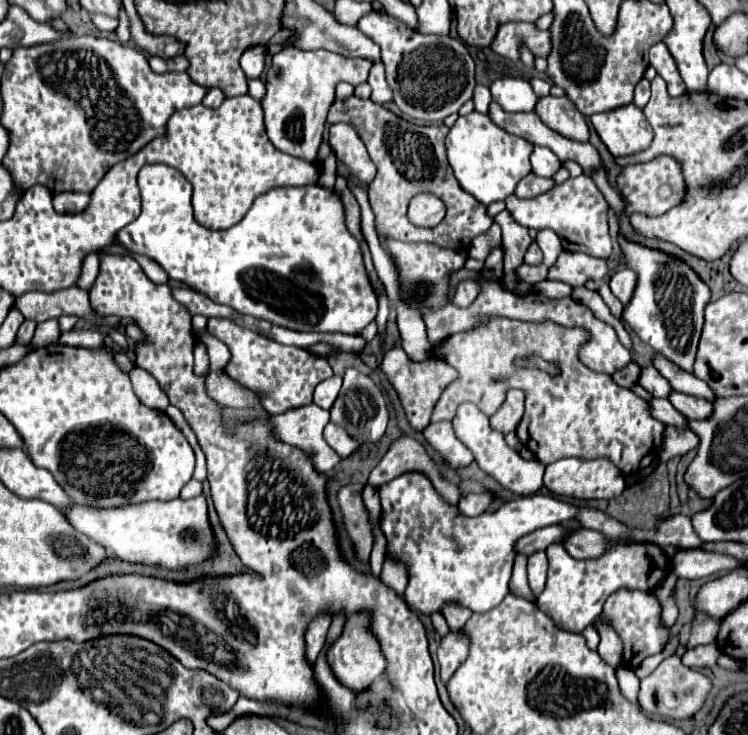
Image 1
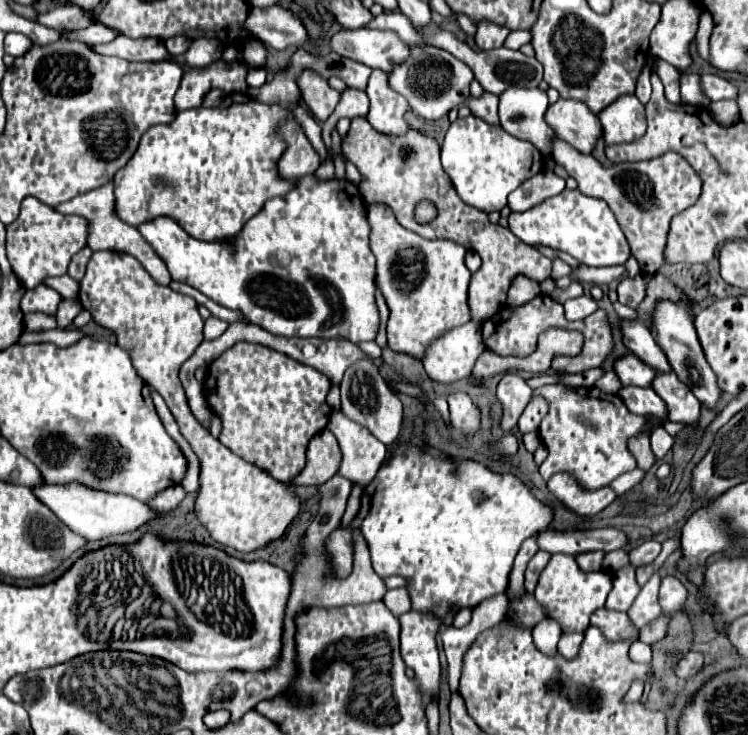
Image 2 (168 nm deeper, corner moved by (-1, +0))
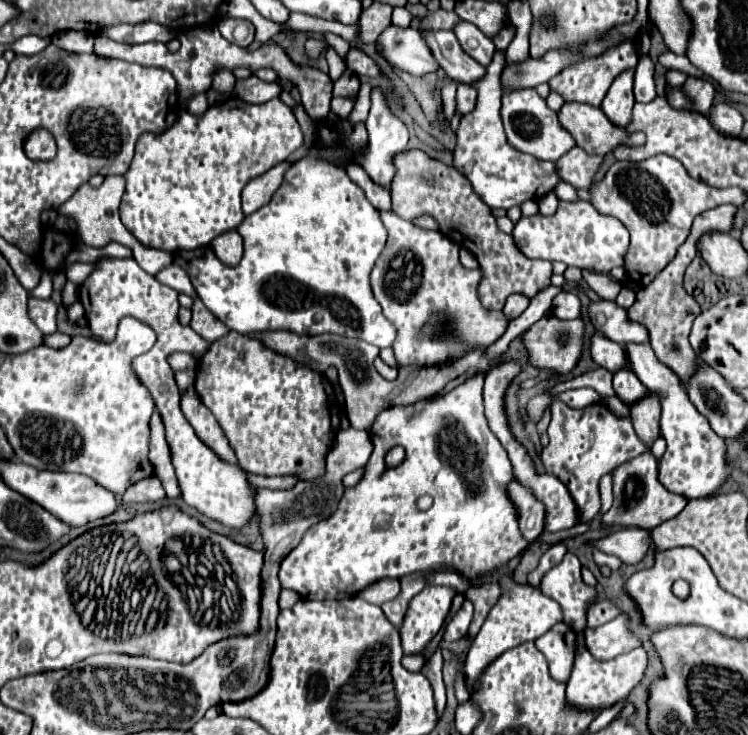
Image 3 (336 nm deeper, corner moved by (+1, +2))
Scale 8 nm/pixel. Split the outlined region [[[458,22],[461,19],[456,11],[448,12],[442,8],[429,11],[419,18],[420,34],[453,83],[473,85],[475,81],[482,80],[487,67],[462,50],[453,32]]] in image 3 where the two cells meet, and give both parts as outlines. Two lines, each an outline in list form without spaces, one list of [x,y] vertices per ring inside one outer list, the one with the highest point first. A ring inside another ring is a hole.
[[[443,10],[429,11],[426,16],[419,18],[419,29],[423,32],[437,32],[438,30],[453,31],[461,19],[456,11]]]
[[[420,30],[420,34],[453,83],[473,85],[475,81],[480,81],[485,76],[487,67],[476,62],[462,50],[453,31],[423,32]]]

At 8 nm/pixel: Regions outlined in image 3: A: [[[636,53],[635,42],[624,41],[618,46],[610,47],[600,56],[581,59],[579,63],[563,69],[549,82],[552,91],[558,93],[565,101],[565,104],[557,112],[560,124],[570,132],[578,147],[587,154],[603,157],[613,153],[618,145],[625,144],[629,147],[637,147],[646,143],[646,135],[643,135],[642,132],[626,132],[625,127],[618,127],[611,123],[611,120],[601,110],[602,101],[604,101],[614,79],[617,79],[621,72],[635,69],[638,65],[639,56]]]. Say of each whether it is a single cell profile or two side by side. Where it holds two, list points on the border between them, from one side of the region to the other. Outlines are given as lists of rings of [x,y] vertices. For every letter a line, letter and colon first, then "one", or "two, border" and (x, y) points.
A: two, border (565, 103), (567, 101), (575, 101), (600, 107)

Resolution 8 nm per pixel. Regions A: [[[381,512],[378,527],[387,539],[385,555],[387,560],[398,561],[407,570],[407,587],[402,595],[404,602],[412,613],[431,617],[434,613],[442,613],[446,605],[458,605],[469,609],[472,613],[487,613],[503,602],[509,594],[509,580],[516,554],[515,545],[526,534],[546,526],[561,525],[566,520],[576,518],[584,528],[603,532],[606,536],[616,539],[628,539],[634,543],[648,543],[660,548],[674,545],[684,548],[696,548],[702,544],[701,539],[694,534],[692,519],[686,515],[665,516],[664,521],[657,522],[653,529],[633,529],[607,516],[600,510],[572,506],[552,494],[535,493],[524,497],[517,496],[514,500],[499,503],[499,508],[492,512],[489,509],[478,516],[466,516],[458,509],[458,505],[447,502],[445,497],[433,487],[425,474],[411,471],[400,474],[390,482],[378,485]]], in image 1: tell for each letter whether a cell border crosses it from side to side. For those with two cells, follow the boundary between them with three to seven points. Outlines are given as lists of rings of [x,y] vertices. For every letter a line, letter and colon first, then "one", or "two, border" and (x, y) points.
A: one

